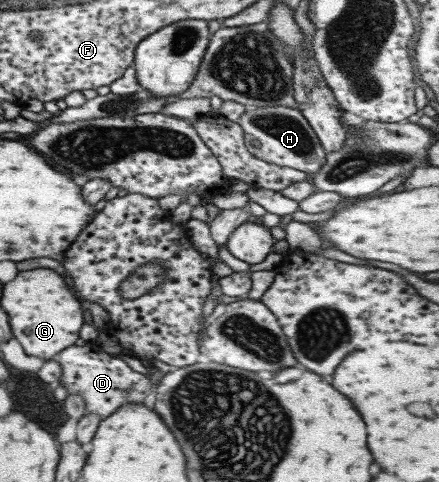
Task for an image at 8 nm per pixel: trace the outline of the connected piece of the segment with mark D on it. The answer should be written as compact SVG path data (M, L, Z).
M92 340L85 341L82 346L71 345L62 351L59 351L54 357L60 367L62 373L57 383L63 383L66 387L67 395L76 394L84 400L85 413L96 414L100 419L107 418L113 411L116 411L124 404L142 404L142 400L150 393L150 385L152 384L148 376L138 373L126 366L126 363L115 355L110 355L101 350Z

